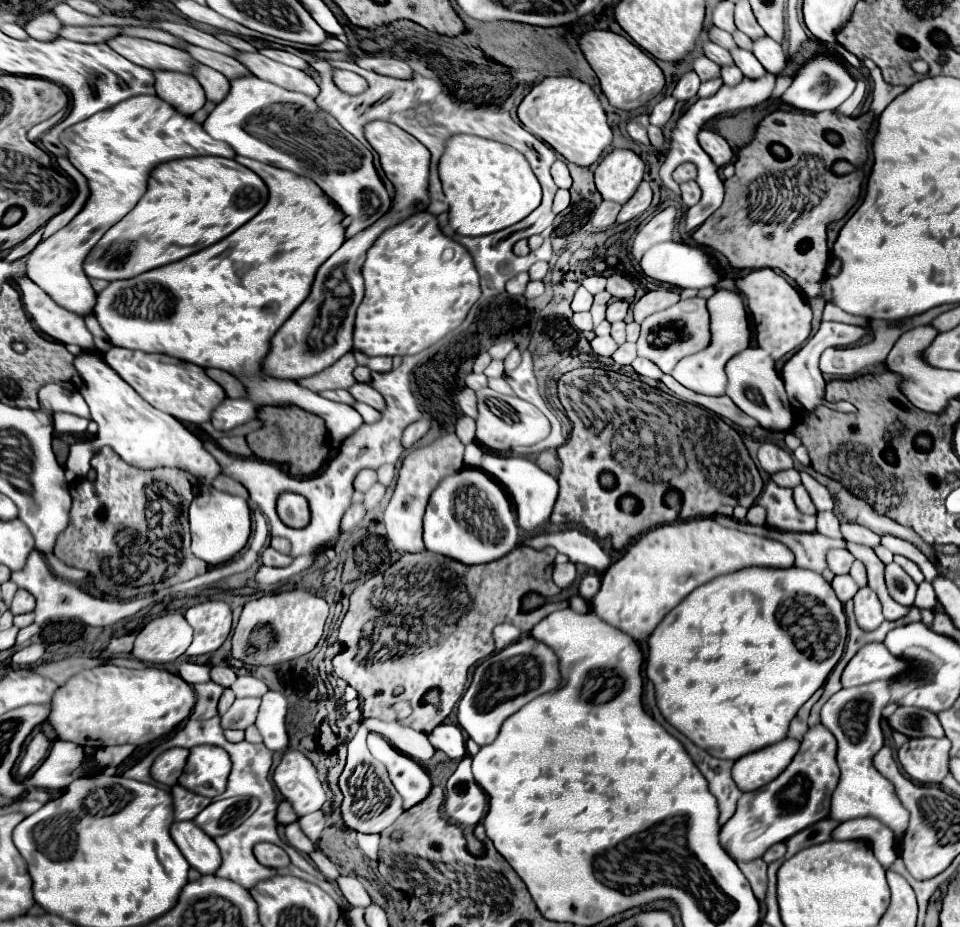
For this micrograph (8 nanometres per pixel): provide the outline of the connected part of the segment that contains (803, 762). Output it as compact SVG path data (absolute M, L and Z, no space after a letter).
M814 725L802 739L802 747L792 763L774 781L758 791L742 793L736 813L720 827L718 839L722 849L742 863L760 859L768 847L786 841L812 823L828 817L830 797L838 783L840 769L836 765L836 739L824 725Z

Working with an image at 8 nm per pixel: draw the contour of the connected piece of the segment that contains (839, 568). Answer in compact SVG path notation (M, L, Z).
M830 549L826 555L826 561L828 561L828 567L834 571L834 575L840 575L850 571L854 557L848 549Z

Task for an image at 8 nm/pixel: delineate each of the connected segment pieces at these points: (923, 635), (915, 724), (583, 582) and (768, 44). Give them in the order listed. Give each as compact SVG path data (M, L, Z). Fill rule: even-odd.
M914 621L914 623L908 623L908 625L892 629L886 635L884 645L890 651L896 651L900 657L904 657L908 647L922 647L924 641L928 641L928 639L930 639L930 629L924 623Z
M898 707L896 713L888 721L896 731L900 731L908 737L920 737L920 735L944 737L944 729L942 729L938 717L928 711L922 711L922 709Z
M592 573L592 575L584 577L584 579L580 579L578 591L580 591L580 595L582 595L586 601L590 601L590 597L598 591L598 587L600 587L600 577Z
M762 37L762 39L756 39L754 41L754 49L752 53L756 55L756 59L764 65L764 69L772 75L780 75L786 67L786 53L782 49L780 43L776 43L774 39L770 37Z

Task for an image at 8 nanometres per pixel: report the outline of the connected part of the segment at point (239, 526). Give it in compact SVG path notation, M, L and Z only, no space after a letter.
M206 486L190 505L190 533L192 553L210 565L220 565L232 559L248 541L250 535L250 509L246 499Z

